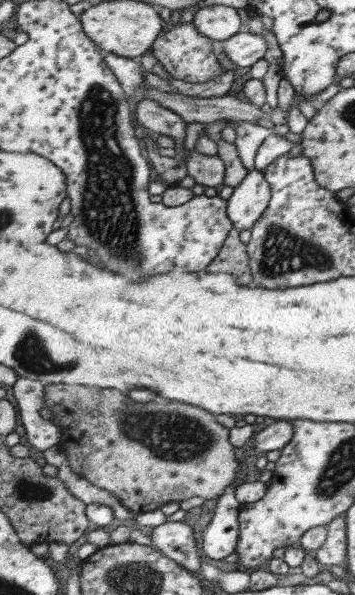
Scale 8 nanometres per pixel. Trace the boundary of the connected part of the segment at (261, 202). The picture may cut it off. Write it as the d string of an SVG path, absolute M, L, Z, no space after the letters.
M251 170L227 201L228 216L234 227L251 230L272 202L272 185L263 171Z

